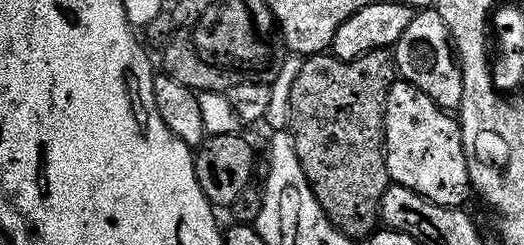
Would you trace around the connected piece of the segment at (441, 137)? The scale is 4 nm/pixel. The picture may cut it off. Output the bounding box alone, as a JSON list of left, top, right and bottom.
[385,78,471,208]

